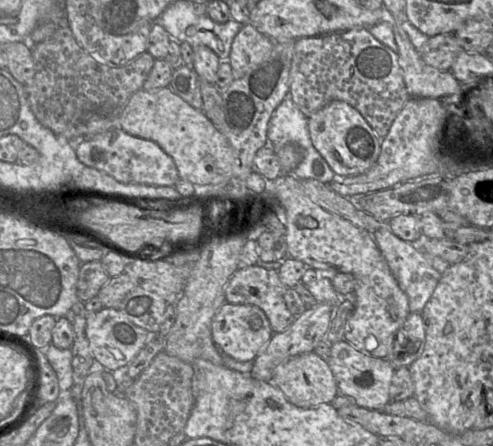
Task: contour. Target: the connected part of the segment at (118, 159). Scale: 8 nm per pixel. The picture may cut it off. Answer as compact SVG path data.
M121 128L111 129L74 143L77 158L84 165L112 176L119 182L151 186L174 186L180 178L174 160L154 141L133 136Z

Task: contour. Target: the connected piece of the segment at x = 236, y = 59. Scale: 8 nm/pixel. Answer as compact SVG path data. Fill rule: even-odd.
M249 23L242 24L235 36L228 63L232 67L234 78L241 78L270 55L274 41L257 31Z

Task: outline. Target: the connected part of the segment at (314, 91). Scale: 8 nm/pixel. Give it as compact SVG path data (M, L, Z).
M369 28L297 39L290 64L289 96L308 119L331 101L344 101L359 111L381 138L411 98L397 53L377 40Z

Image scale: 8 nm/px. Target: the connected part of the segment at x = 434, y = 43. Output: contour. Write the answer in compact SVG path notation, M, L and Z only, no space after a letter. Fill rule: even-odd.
M454 34L431 36L425 45L421 57L423 61L440 71L451 71L451 68L463 50Z

